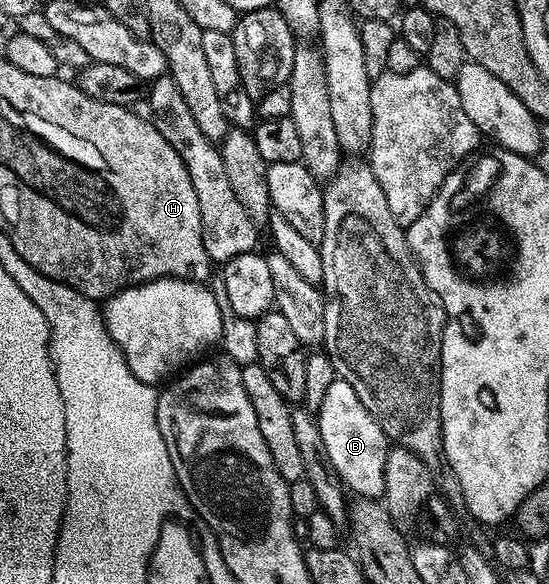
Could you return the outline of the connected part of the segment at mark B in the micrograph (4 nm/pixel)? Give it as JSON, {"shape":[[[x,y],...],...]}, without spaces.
{"shape":[[[336,378],[321,402],[316,420],[329,453],[331,468],[340,483],[354,495],[380,499],[384,492],[385,458],[391,447],[390,441],[376,419],[357,397],[353,386]]]}

